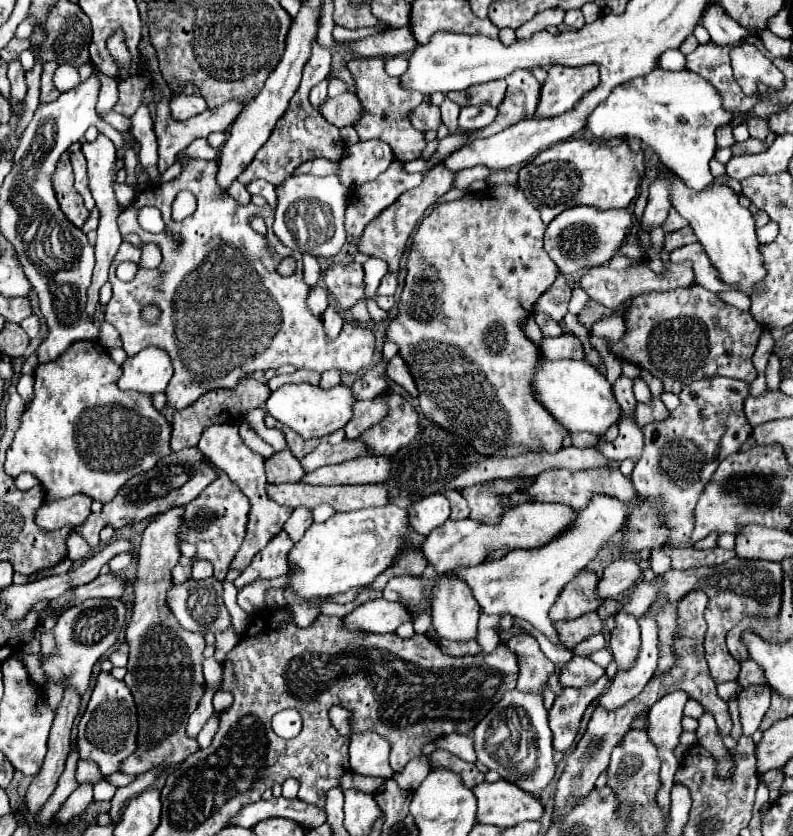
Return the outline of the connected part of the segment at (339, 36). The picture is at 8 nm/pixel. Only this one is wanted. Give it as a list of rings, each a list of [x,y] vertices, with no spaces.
[[[334,27],[334,39],[340,43],[340,41],[352,41],[352,39],[360,39],[360,37],[368,37],[368,35],[374,35],[378,33],[378,29],[356,29],[356,31],[348,31],[348,29],[342,29],[342,27]]]

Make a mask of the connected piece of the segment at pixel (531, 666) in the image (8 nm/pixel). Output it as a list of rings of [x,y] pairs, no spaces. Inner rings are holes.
[[[530,635],[516,637],[508,641],[508,647],[518,653],[520,673],[518,673],[518,691],[544,695],[544,687],[548,685],[548,677],[556,671],[554,665],[542,653],[538,641]]]

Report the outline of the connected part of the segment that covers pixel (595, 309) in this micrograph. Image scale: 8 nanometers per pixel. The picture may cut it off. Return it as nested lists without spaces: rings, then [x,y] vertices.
[[[590,301],[588,307],[580,313],[580,321],[582,321],[582,325],[586,325],[590,329],[596,319],[600,319],[602,315],[610,315],[610,313],[620,313],[620,311],[604,311],[604,307],[600,307],[598,303]]]

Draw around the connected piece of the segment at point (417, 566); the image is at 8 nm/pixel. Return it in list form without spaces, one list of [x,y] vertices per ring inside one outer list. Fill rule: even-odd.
[[[410,551],[396,561],[396,567],[390,567],[388,571],[384,571],[384,575],[380,575],[380,579],[376,579],[376,583],[372,583],[372,587],[374,589],[384,589],[384,583],[392,577],[420,577],[426,563],[428,561],[424,561],[424,555],[418,555],[416,551]]]

